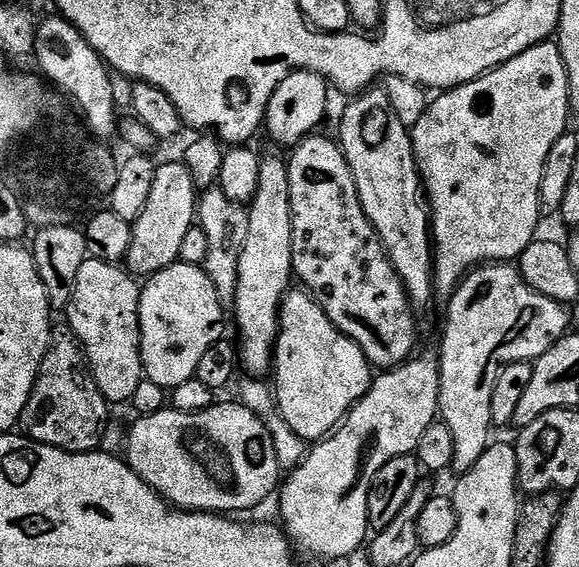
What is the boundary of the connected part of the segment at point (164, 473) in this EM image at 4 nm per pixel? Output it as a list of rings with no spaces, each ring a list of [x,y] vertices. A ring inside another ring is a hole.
[[[234,401],[234,403],[216,402],[209,409],[198,411],[196,415],[190,415],[184,411],[174,409],[164,409],[152,415],[138,416],[134,421],[136,423],[129,427],[129,430],[126,432],[125,462],[133,469],[133,473],[137,473],[137,477],[141,477],[141,481],[145,481],[145,485],[149,485],[162,499],[166,499],[168,504],[176,509],[205,511],[208,513],[247,511],[250,507],[255,507],[258,503],[265,502],[270,497],[271,490],[273,490],[273,495],[276,488],[280,486],[281,470],[278,465],[277,452],[273,445],[273,437],[270,436],[269,429],[266,428],[263,419],[257,413],[253,413],[247,407],[244,407],[239,401]]]

